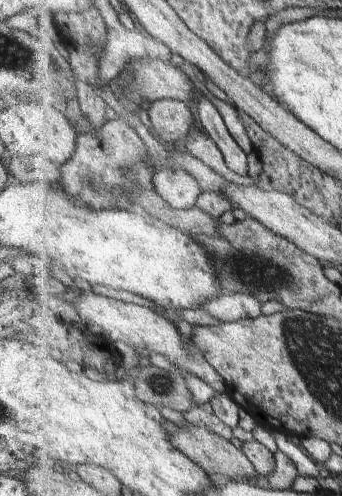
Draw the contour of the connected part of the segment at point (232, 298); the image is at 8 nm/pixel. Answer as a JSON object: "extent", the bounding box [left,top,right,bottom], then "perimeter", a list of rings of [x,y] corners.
{"extent":[200,291,264,323],"perimeter":[[[223,291],[218,298],[206,300],[200,309],[212,314],[222,323],[247,320],[263,316],[264,304],[254,296]]]}

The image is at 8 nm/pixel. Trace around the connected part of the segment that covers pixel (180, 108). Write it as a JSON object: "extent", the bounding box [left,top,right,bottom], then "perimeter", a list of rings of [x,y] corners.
{"extent":[148,99,196,146],"perimeter":[[[159,99],[148,111],[154,126],[155,137],[165,146],[180,138],[185,139],[196,124],[196,114],[185,101]]]}

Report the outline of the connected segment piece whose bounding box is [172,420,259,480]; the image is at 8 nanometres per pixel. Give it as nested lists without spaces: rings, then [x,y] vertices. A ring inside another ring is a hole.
[[[186,420],[183,427],[172,432],[172,442],[182,450],[193,462],[202,466],[210,476],[226,476],[230,479],[247,480],[256,478],[259,472],[246,452],[226,438],[211,431],[208,426],[198,426]]]

